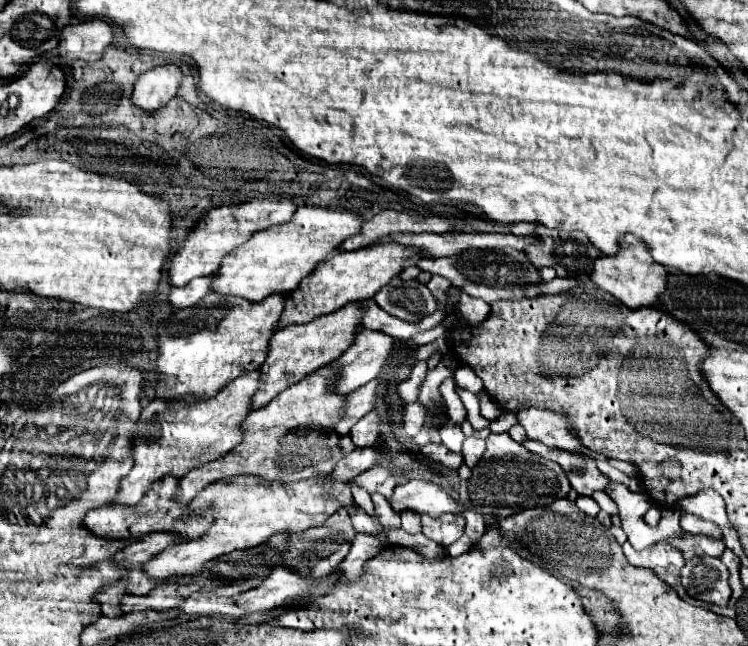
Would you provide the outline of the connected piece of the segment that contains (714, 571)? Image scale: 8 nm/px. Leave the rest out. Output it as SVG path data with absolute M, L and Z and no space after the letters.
M692 557L680 573L690 597L714 605L728 605L732 597L728 577L728 567L716 557Z

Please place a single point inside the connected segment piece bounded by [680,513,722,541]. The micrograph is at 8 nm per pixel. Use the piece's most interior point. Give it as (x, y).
(691, 523)

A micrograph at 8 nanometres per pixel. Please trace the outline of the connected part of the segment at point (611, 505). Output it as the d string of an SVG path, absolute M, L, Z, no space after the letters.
M596 491L592 494L592 498L598 503L601 510L606 511L609 515L618 514L614 501L605 492Z

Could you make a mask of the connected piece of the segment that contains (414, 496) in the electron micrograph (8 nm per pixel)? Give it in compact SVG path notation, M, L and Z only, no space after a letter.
M408 481L394 489L390 505L396 513L412 509L416 513L426 513L430 517L440 517L442 513L462 515L464 505L450 497L442 485L432 481Z

